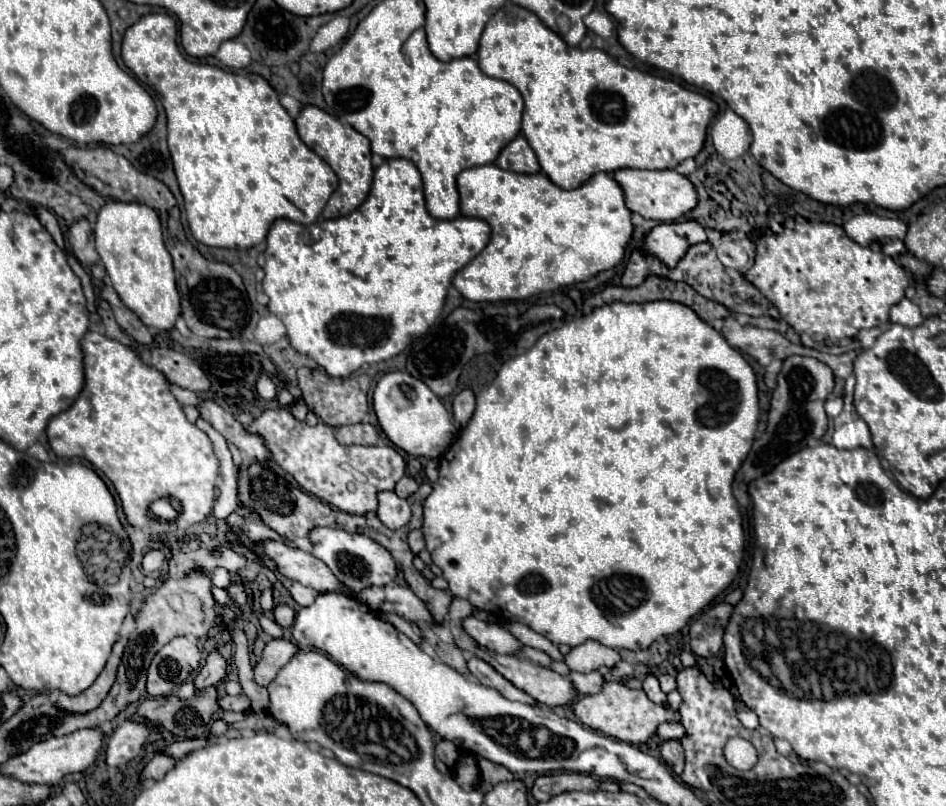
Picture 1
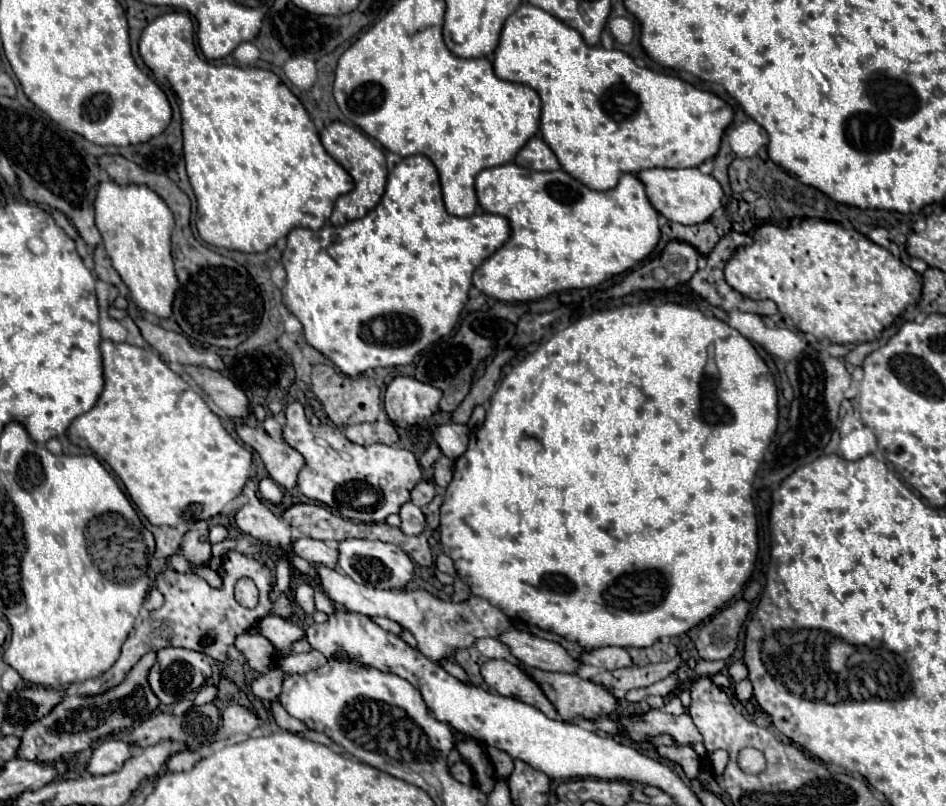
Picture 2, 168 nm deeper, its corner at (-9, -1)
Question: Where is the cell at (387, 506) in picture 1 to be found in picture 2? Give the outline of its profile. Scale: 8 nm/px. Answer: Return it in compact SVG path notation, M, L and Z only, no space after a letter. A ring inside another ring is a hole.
M406 502L400 510L400 518L402 518L402 532L404 534L412 534L412 536L418 536L424 532L426 528L426 518L424 518L424 512L414 506L412 502Z

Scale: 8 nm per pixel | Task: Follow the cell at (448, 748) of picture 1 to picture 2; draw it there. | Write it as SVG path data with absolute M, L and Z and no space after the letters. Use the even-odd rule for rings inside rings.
M456 762L452 768L450 768L450 774L458 780L458 782L462 782L462 784L474 784L474 776L472 776L472 770L470 770L470 766L466 764L466 762Z

